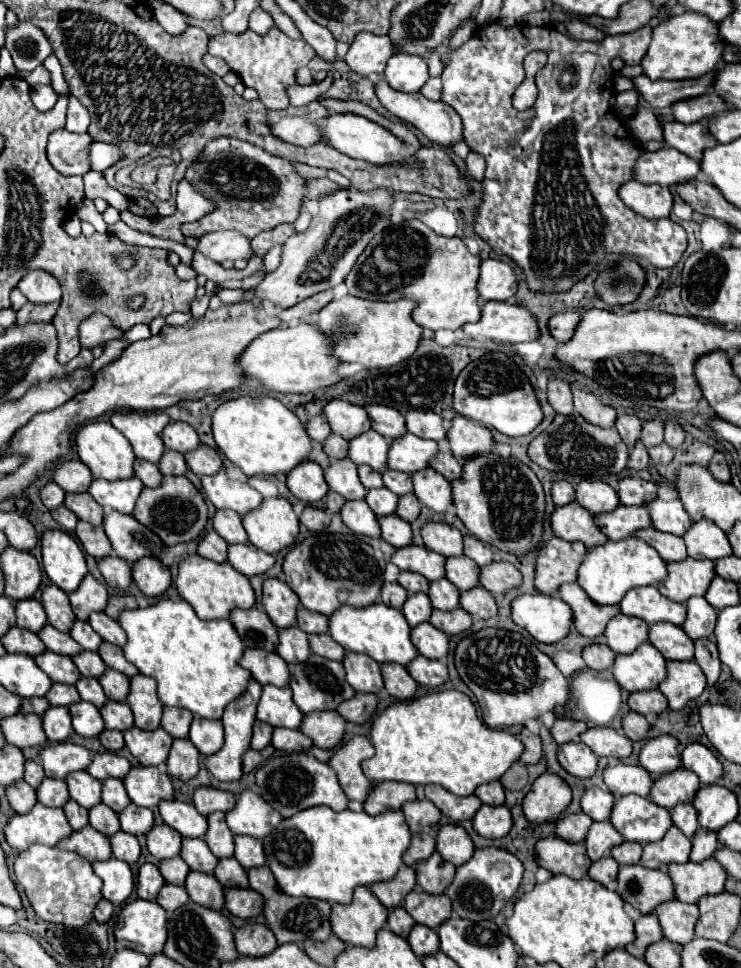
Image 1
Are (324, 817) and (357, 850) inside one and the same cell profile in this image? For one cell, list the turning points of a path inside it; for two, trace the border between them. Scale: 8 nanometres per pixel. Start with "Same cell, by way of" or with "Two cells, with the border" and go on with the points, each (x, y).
Same cell, by way of (338, 836)

